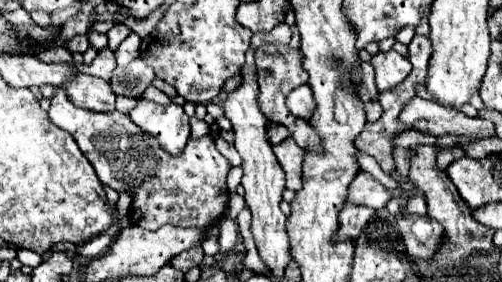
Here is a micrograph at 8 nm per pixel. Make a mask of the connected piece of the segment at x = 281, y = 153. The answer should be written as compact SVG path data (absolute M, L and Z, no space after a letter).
M288 137L280 145L274 145L274 155L286 173L286 187L292 191L298 191L302 185L304 149L292 137Z

